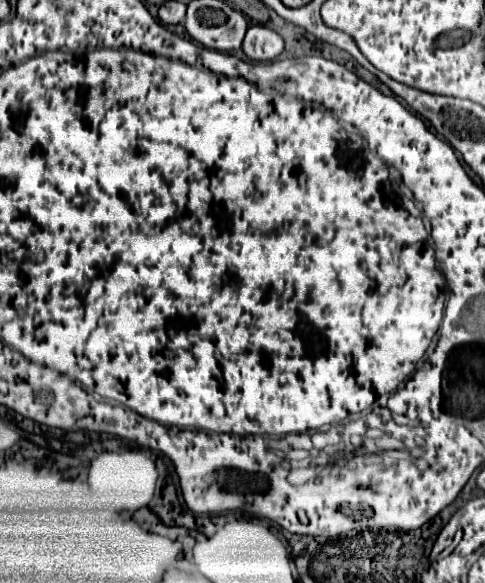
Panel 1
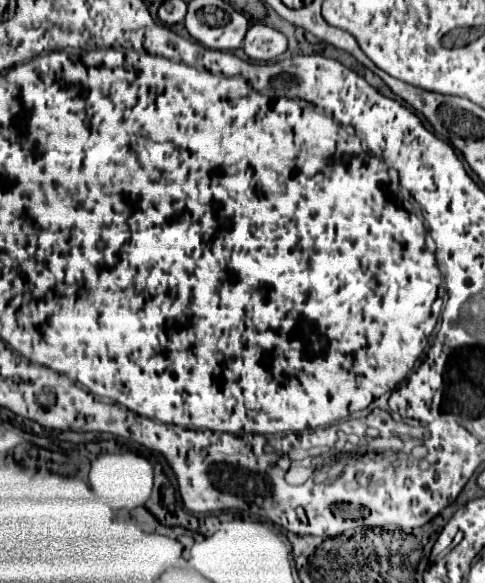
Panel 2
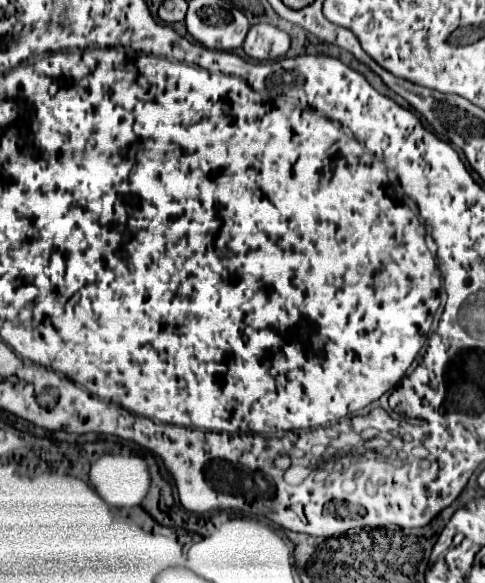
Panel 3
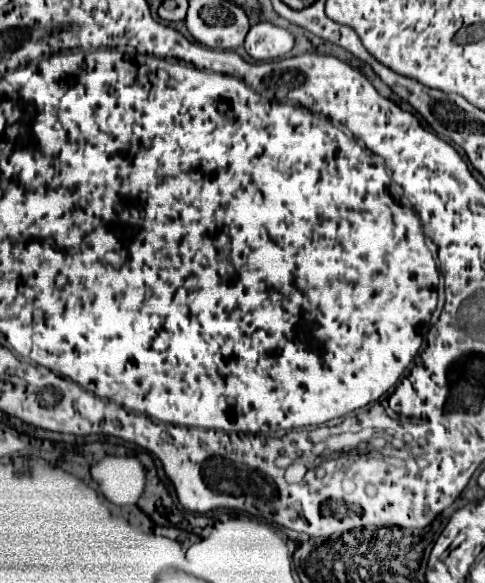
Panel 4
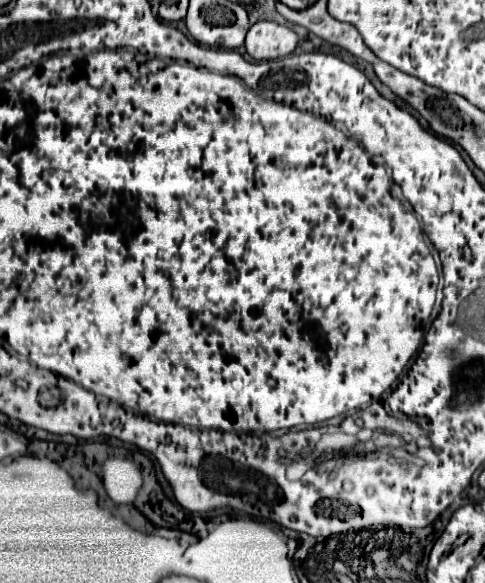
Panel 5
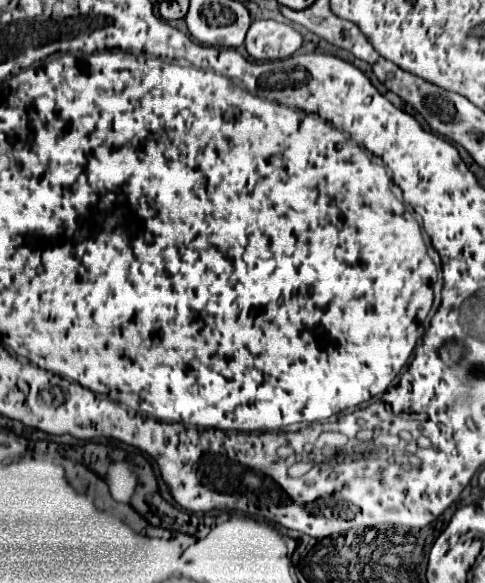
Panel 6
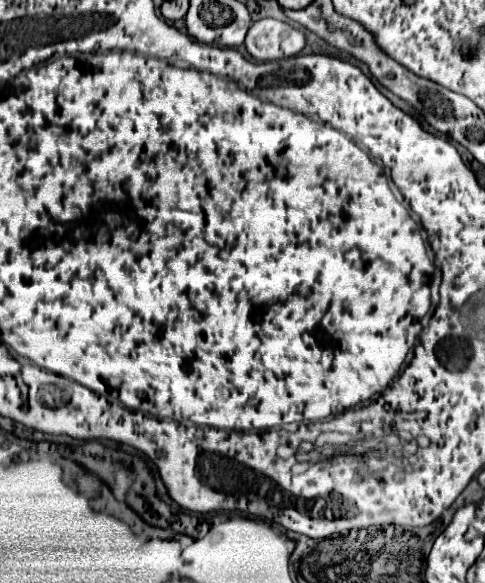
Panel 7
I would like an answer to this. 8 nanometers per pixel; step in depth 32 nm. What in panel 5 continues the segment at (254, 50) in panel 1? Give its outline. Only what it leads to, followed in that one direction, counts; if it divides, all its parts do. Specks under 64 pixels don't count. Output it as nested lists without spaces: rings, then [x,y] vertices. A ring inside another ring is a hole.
[[[260,20],[250,26],[244,46],[255,61],[264,61],[292,54],[298,42],[300,38],[292,28],[276,24],[272,20]]]

